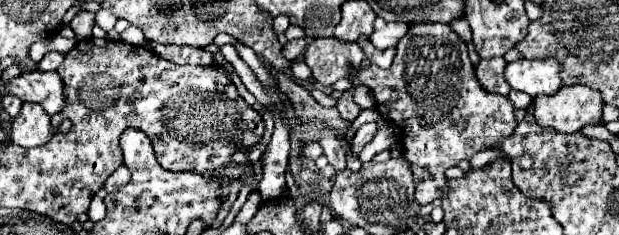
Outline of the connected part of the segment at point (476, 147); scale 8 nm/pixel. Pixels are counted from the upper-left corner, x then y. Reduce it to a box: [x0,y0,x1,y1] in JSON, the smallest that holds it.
[351,23,517,205]

